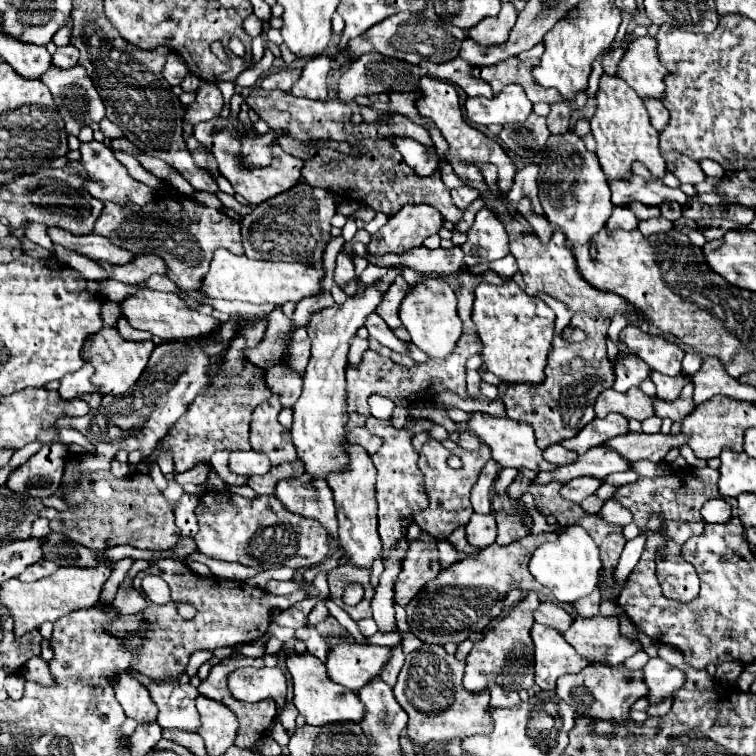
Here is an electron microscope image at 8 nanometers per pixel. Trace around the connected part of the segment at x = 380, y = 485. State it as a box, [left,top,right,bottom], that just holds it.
[365,416,429,552]

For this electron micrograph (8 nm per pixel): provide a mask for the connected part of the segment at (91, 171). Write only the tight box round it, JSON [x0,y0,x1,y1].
[79,140,155,206]

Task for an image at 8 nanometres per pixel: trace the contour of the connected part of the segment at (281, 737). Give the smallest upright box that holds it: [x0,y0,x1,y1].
[269,718,289,746]

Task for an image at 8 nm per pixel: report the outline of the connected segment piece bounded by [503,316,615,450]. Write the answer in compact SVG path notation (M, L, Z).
M605 316L591 318L593 328L587 332L587 340L581 344L567 344L559 336L553 340L553 350L549 352L547 364L547 378L537 386L527 384L513 384L505 392L505 408L507 416L513 420L521 420L533 426L537 436L537 446L541 450L549 448L551 444L573 438L585 424L595 418L593 400L607 388L613 386L615 374L613 366L607 360L605 350L605 334L609 328L609 320Z

